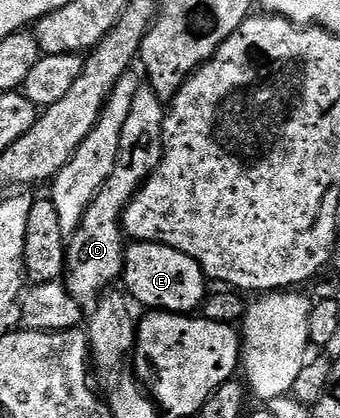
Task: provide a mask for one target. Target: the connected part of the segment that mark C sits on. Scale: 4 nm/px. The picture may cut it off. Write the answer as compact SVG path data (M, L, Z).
M137 89L130 103L130 115L122 127L122 143L114 171L90 203L86 215L82 215L82 223L78 223L74 235L66 241L62 281L77 303L95 302L105 290L115 286L112 285L115 281L117 284L121 280L126 248L122 214L132 202L132 196L164 159L165 116L165 102L160 101L152 89Z

